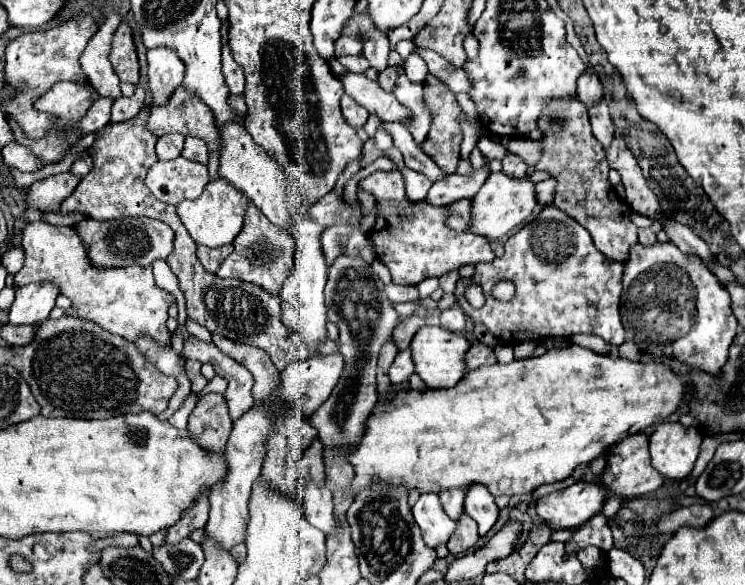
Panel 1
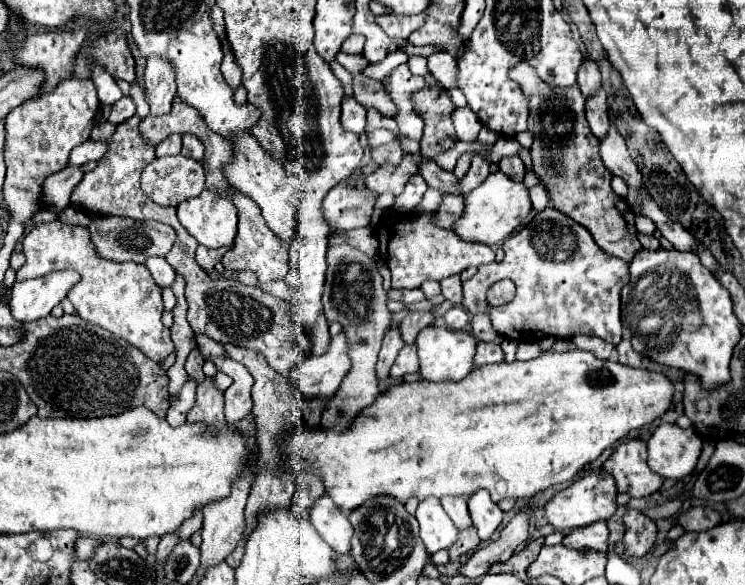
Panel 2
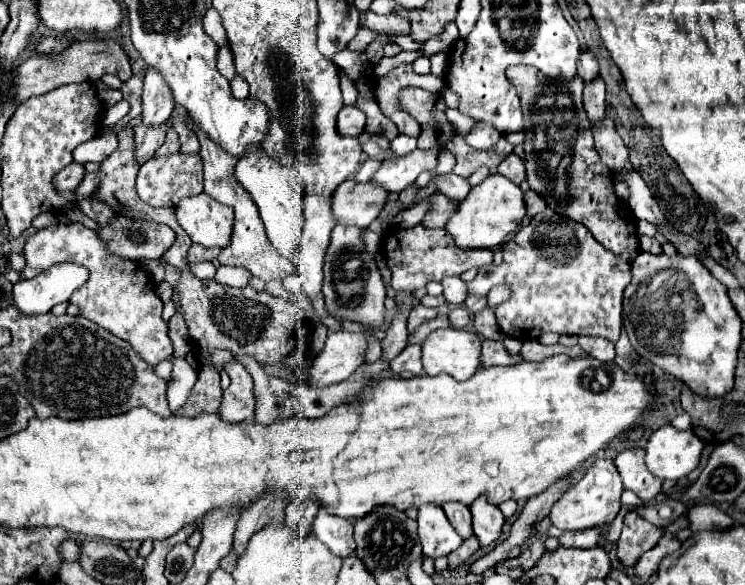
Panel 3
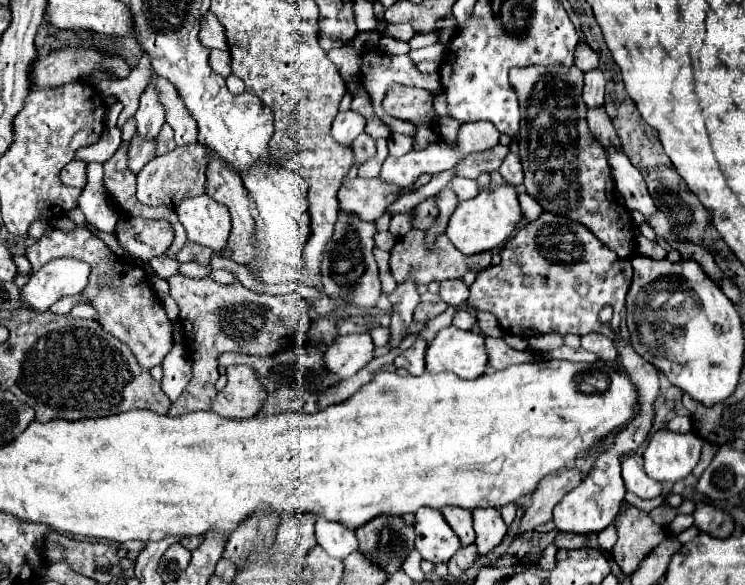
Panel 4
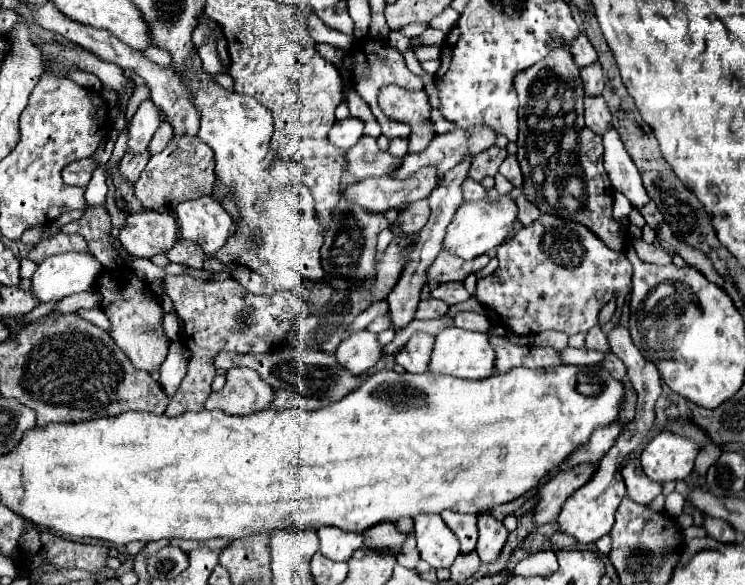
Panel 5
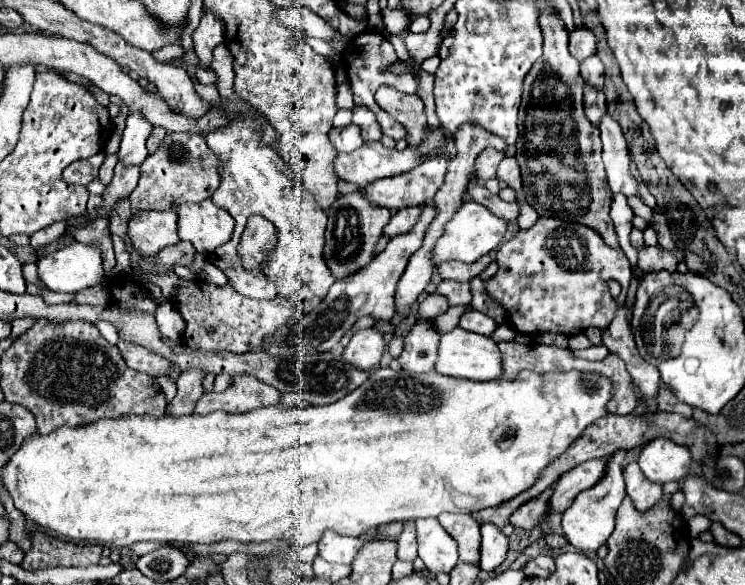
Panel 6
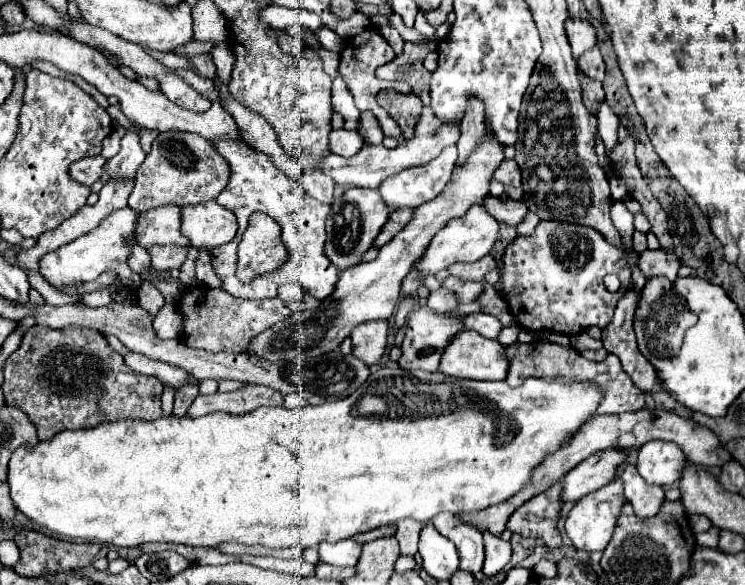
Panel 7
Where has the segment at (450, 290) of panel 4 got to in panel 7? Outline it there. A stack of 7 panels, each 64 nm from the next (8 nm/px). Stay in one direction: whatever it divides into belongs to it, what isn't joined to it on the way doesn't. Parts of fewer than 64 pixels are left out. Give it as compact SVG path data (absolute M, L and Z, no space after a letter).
M456 276L446 278L444 286L456 292L456 296L458 296L458 302L460 302L460 304L468 304L468 302L476 300L476 298L482 294L482 290L484 290L484 286L482 286L480 282L460 280L460 278L456 278Z

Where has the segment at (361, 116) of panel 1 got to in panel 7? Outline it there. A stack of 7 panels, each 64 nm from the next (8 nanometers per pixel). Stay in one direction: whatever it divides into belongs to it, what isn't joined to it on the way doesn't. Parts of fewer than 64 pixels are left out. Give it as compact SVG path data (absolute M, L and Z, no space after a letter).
M344 128L330 132L328 148L330 148L332 154L348 158L348 156L354 156L356 152L360 152L362 146L364 146L364 142L362 142L362 138L356 132L348 132Z

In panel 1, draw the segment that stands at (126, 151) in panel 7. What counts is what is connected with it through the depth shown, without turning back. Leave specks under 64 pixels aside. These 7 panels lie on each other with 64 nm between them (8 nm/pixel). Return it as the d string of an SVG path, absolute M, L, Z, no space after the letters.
M170 48L148 50L148 86L152 92L152 106L164 106L166 100L170 98L170 94L182 82L182 78L184 78L184 64L176 56L176 52L172 52Z

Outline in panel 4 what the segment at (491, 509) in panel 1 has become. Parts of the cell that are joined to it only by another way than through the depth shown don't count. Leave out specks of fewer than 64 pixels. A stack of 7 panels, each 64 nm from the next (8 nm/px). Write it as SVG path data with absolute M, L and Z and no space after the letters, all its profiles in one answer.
M478 508L472 512L472 516L474 516L478 554L486 556L502 542L508 528L496 508Z

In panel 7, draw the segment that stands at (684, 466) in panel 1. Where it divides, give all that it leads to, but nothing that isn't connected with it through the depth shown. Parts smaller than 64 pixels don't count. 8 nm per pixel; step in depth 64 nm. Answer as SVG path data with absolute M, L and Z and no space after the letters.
M666 440L646 442L638 452L638 472L648 484L670 486L680 480L684 468L684 452Z

